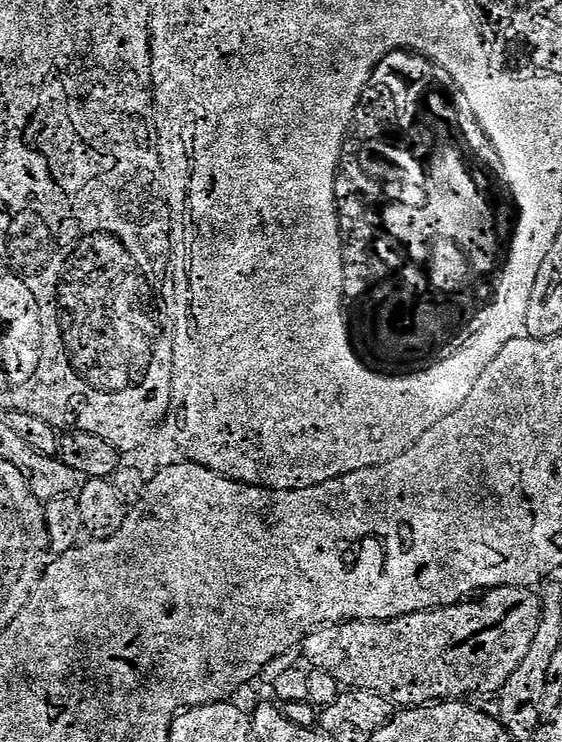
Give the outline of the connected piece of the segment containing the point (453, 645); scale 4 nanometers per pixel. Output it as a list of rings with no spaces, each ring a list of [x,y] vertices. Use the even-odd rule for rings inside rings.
[[[489,588],[479,598],[469,598],[459,604],[452,604],[448,608],[431,608],[425,612],[415,612],[399,616],[393,620],[350,620],[343,624],[330,624],[321,626],[308,633],[302,641],[304,656],[313,664],[317,673],[334,678],[345,689],[355,690],[357,692],[373,692],[382,698],[386,698],[393,706],[399,706],[401,709],[418,708],[443,702],[446,700],[455,700],[457,698],[472,698],[475,692],[481,692],[488,696],[499,693],[504,687],[506,678],[510,678],[518,670],[518,666],[526,658],[530,646],[536,641],[538,634],[538,622],[541,617],[542,608],[536,597],[535,591],[530,588]]]

